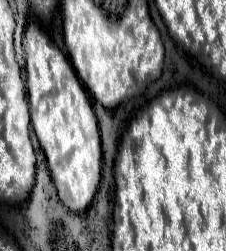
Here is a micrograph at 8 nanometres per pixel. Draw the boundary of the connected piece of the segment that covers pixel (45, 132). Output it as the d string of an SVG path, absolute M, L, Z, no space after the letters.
M30 23L24 35L26 53L26 89L32 115L32 127L46 155L52 181L62 205L72 213L84 213L98 193L102 173L102 147L98 121L92 111L86 89L80 85L72 65L52 39Z

